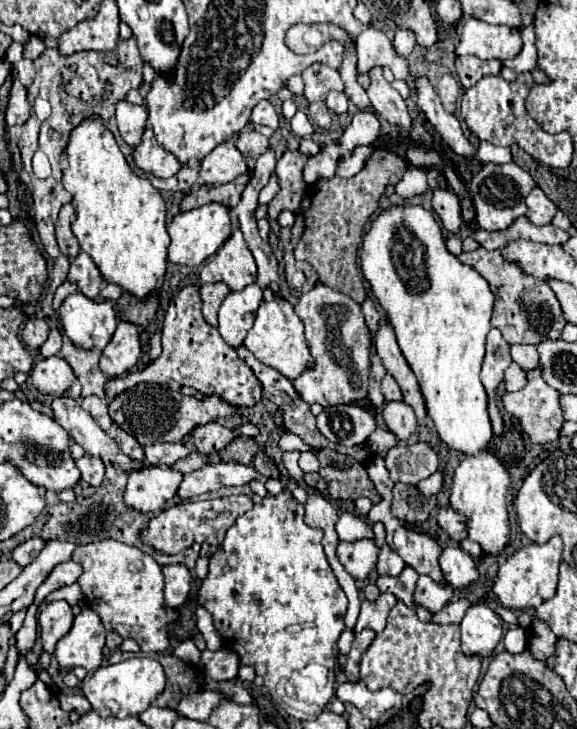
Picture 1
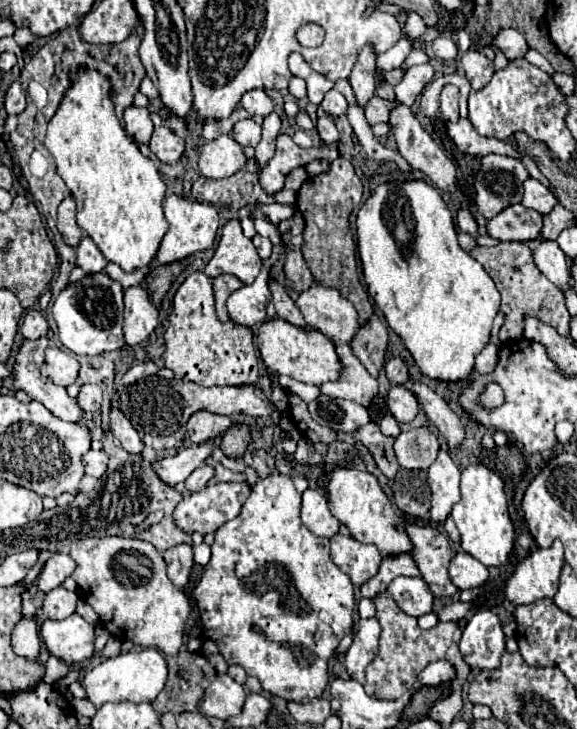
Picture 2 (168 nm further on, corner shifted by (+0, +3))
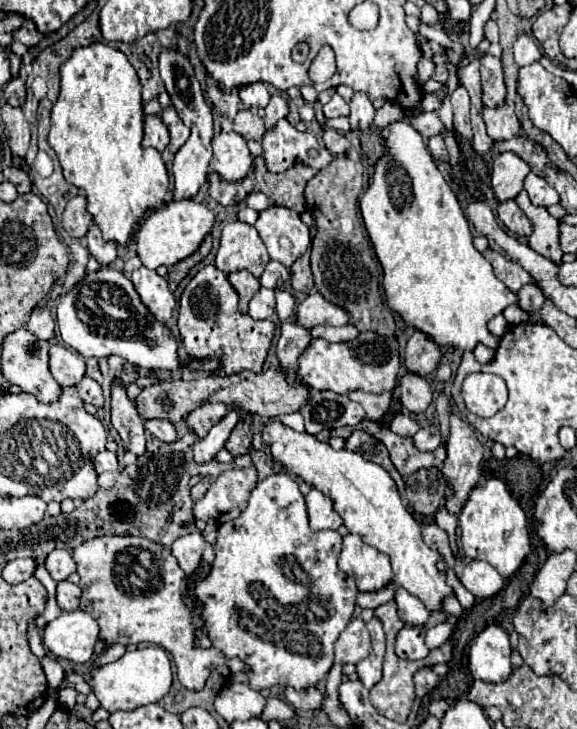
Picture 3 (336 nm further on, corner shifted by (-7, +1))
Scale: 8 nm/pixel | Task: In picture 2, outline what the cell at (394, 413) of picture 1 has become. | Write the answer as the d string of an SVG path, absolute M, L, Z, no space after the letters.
M394 384L388 390L388 408L400 424L412 422L418 414L418 398L408 386Z

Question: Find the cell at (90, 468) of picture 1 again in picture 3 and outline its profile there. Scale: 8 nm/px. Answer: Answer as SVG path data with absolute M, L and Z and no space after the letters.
M109 450L99 452L99 454L93 458L93 464L95 464L97 474L101 474L101 472L117 472L117 468L119 468L119 464L117 464L117 454L115 454L115 452L109 452Z

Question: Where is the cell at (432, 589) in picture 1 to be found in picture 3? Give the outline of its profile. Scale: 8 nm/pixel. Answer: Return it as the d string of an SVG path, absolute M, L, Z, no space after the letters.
M397 588L395 602L399 608L399 618L409 626L423 626L429 620L427 606L413 594L409 594L405 588Z

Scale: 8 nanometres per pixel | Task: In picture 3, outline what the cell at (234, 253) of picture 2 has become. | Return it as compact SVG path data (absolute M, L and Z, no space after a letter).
M237 220L223 228L221 246L215 260L215 266L221 272L231 274L237 270L249 270L255 278L259 278L267 262L267 248L251 224Z

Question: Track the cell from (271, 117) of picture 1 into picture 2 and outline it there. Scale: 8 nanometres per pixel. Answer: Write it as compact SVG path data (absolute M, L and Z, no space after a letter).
M260 88L246 92L242 96L242 100L240 100L240 106L244 106L250 116L266 116L266 112L272 112L274 110L272 100Z

